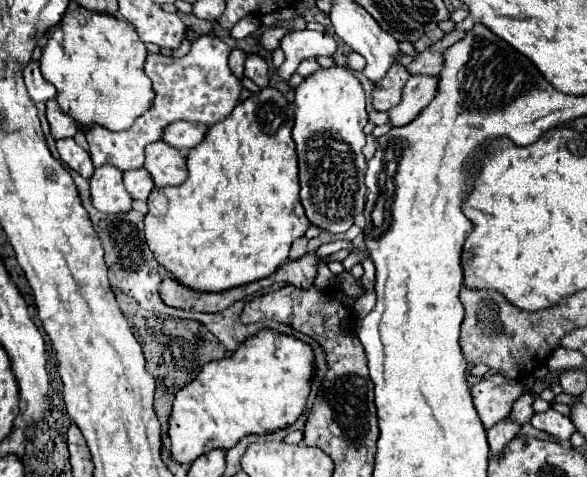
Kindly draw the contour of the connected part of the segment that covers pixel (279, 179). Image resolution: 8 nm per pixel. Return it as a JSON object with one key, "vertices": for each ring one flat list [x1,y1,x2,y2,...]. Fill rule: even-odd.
{"vertices":[[264,87,258,95,242,101,240,105,236,105,236,109,232,111,230,117,226,117,224,121,212,125,204,137,204,141,196,147,192,147,188,151,188,179,184,181,184,185,178,187,162,187,162,189,154,189,148,197,148,215,146,215,146,243,154,253,154,259,184,287,200,291,200,293,220,293,226,289,234,289,234,287,242,287,248,285,252,281,270,277,280,265,282,261,286,261,290,245,294,239,302,237,308,227,310,221,304,215,302,203,300,203,300,183,298,183,298,161,296,161,296,149,294,149,294,141,292,141,292,125,294,125,294,107,282,97,280,91,272,89,272,87]]}

